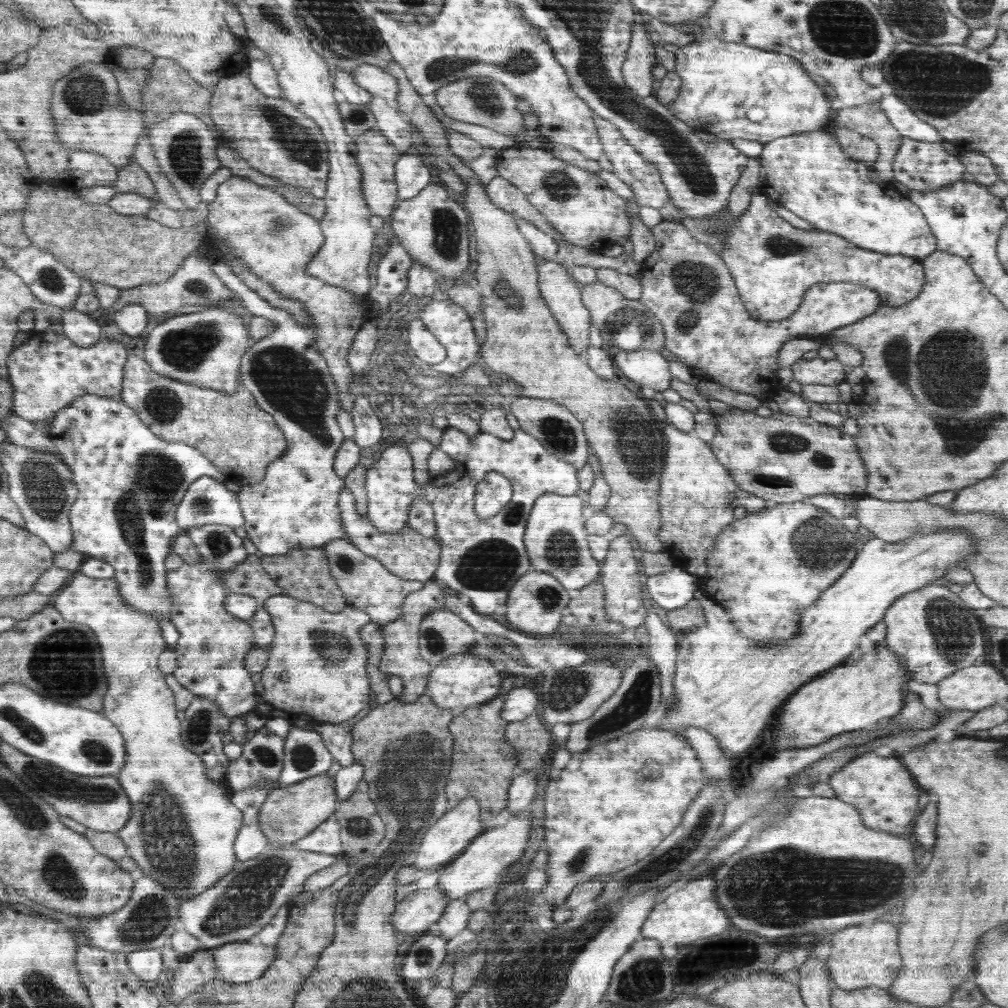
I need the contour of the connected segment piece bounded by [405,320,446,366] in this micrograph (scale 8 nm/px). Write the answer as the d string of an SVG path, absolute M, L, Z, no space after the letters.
M416 320L410 325L405 337L411 347L411 352L429 366L438 364L445 359L446 349L422 321Z

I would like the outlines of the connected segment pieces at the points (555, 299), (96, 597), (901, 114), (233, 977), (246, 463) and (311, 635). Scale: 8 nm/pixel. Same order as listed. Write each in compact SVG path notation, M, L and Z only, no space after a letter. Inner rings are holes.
M536 258L537 272L540 274L540 291L545 303L559 321L561 328L568 335L570 344L577 352L588 348L588 326L590 326L590 312L581 300L581 290L577 282L569 276L567 270L554 260Z
M71 549L57 552L52 558L53 566L74 573L56 592L52 606L60 610L61 616L68 622L74 620L92 629L100 645L104 672L110 680L102 713L116 725L126 743L125 765L117 776L131 802L131 818L116 833L125 843L128 856L139 866L138 873L141 871L146 876L158 876L158 882L170 892L176 892L183 903L213 887L239 862L234 843L243 827L243 813L231 800L229 784L225 780L210 780L201 756L186 749L182 740L176 697L157 665L159 654L168 648L160 625L144 611L126 605L125 596L120 593L120 584L113 578L95 579L78 573L88 556Z
M894 93L881 98L881 109L893 128L903 137L919 140L920 142L942 142L938 129L929 126L927 123L916 117L905 102L900 100Z
M251 941L223 945L214 952L214 964L218 970L216 980L234 986L252 983L264 976L275 959L276 946Z
M130 355L125 364L125 384L120 397L130 407L137 411L137 415L145 421L154 433L162 440L178 441L193 445L208 457L214 465L224 471L228 478L238 479L241 485L254 485L264 479L268 467L276 460L288 446L282 428L276 423L274 416L266 412L257 403L256 397L239 383L232 394L218 392L213 388L184 384L170 376L162 376L154 372L152 366L143 356Z
M282 594L270 596L264 605L261 606L268 612L272 619L275 635L270 646L270 656L266 665L266 669L262 671L261 682L264 686L264 691L259 693L257 698L257 707L255 710L262 716L268 719L286 719L293 725L303 726L304 722L340 724L344 720L350 720L352 716L356 716L368 702L370 702L370 683L366 672L366 649L362 640L359 640L359 630L365 624L368 624L372 618L369 614L362 612L361 609L347 606L340 613L330 613L326 609L319 608L317 605L311 604L309 601L300 601L292 595Z

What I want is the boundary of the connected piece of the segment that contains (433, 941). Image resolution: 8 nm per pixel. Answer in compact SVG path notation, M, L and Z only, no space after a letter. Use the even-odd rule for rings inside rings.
M422 935L412 944L403 960L400 968L402 978L411 984L426 979L432 980L446 957L447 941L440 935Z

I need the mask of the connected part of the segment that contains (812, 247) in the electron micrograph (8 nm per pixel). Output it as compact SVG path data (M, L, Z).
M765 194L750 197L748 208L734 223L726 223L723 232L727 238L723 242L721 259L732 275L740 298L746 310L761 321L780 321L788 318L798 310L806 291L820 283L854 283L871 288L878 293L881 304L891 307L902 307L915 299L925 283L923 265L914 257L902 255L883 255L856 247L855 244L820 229L802 230L787 223L770 208Z

